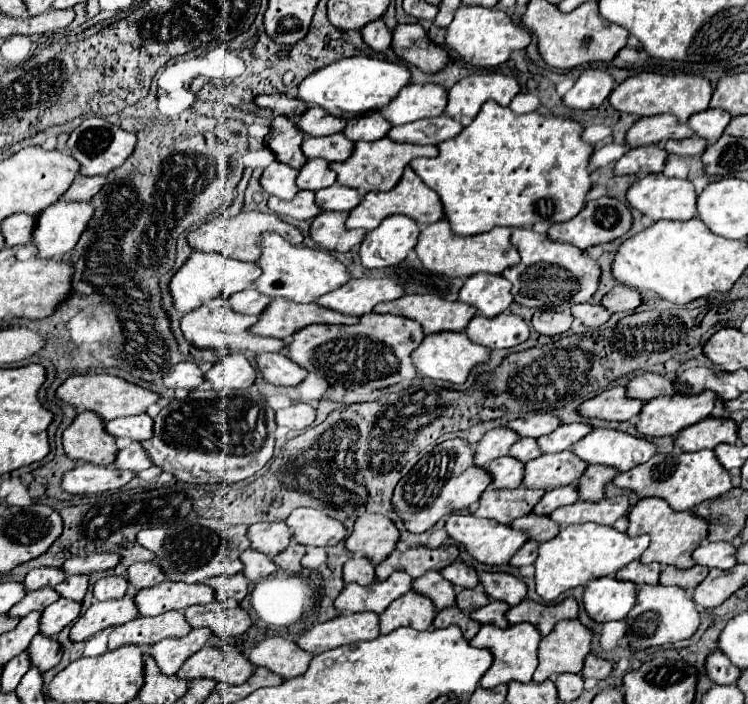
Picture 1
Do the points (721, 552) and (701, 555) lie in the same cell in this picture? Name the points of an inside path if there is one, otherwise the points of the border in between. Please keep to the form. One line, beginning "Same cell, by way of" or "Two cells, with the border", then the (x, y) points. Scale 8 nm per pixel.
Same cell, by way of (711, 549)

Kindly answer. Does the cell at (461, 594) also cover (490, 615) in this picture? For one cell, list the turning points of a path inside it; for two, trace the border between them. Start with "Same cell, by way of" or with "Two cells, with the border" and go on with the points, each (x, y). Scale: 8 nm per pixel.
Two cells, with the border (469, 615), (472, 611), (475, 611), (476, 609), (481, 609), (482, 607), (488, 605), (488, 603), (490, 603), (491, 600)

